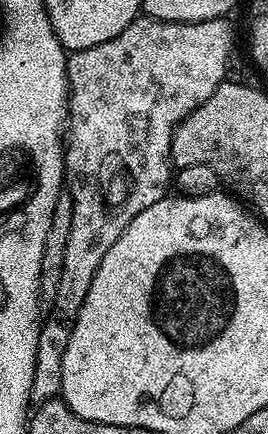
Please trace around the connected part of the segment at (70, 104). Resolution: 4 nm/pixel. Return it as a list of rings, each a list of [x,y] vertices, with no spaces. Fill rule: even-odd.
[[[137,17],[118,37],[110,41],[102,41],[102,45],[94,45],[90,49],[74,51],[68,55],[68,102],[66,104],[66,138],[64,144],[64,177],[66,180],[67,194],[72,197],[72,220],[70,221],[70,237],[66,237],[66,257],[62,257],[62,277],[58,277],[58,293],[56,294],[56,306],[47,312],[38,333],[38,353],[34,361],[34,381],[32,382],[32,403],[39,405],[47,399],[54,399],[60,395],[62,385],[62,357],[66,357],[66,345],[70,345],[72,330],[76,324],[78,313],[86,301],[86,293],[90,293],[90,285],[94,281],[94,273],[98,273],[98,265],[102,257],[122,237],[126,225],[142,213],[142,209],[150,209],[160,199],[169,194],[170,184],[174,179],[174,164],[172,161],[172,135],[176,126],[188,116],[191,111],[198,109],[214,93],[214,89],[225,82],[224,70],[228,67],[228,58],[232,55],[232,27],[227,18],[207,19],[197,23],[175,23],[174,21],[162,21],[161,19],[149,19]]]

